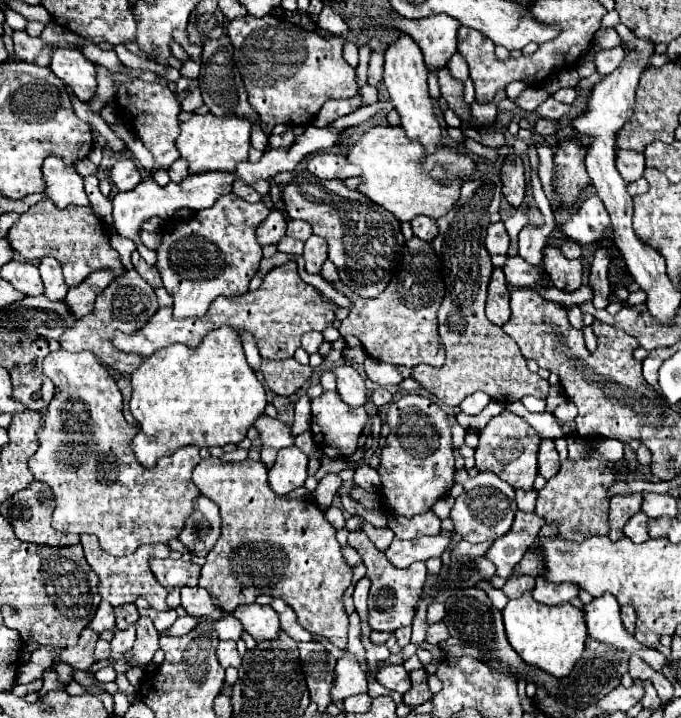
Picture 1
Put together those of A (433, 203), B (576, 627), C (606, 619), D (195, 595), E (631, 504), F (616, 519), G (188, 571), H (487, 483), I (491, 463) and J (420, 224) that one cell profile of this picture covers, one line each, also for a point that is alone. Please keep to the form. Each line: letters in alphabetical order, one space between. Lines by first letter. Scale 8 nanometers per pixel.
A
B
C
D
E F
G
H
I
J

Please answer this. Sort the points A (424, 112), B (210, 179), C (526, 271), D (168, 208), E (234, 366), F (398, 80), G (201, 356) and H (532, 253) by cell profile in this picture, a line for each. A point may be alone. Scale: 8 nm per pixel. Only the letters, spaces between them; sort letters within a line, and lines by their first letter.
A F
B D
C
E G
H

